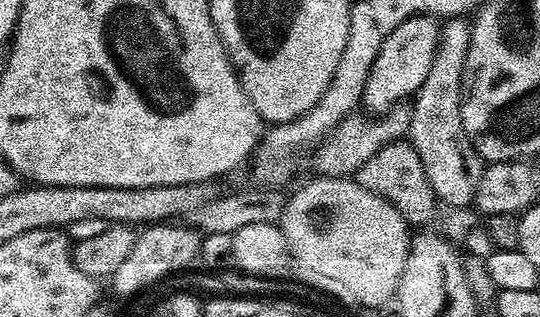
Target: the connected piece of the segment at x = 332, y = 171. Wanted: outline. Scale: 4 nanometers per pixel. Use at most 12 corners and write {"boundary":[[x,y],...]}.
{"boundary":[[410,107],[353,113],[313,148],[319,176],[353,176],[410,134]]}

